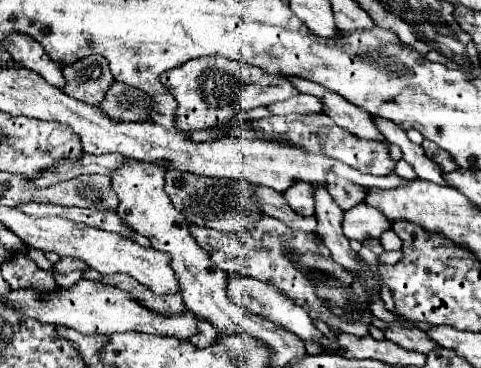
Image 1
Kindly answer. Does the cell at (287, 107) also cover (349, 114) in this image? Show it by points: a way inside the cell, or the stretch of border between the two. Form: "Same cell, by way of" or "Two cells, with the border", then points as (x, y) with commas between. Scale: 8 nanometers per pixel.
Two cells, with the border (299, 93), (311, 94), (312, 96), (315, 96), (322, 103), (323, 112)

